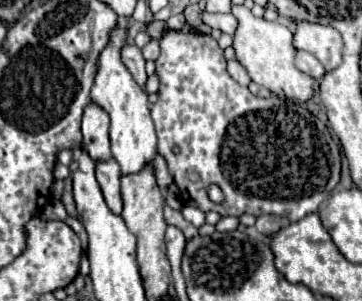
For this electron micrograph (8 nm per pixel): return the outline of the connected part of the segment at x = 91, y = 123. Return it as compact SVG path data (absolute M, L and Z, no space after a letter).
M90 103L84 109L82 115L82 135L86 139L88 155L94 161L104 161L110 159L110 139L108 139L108 127L110 127L110 117L108 113L96 105Z

